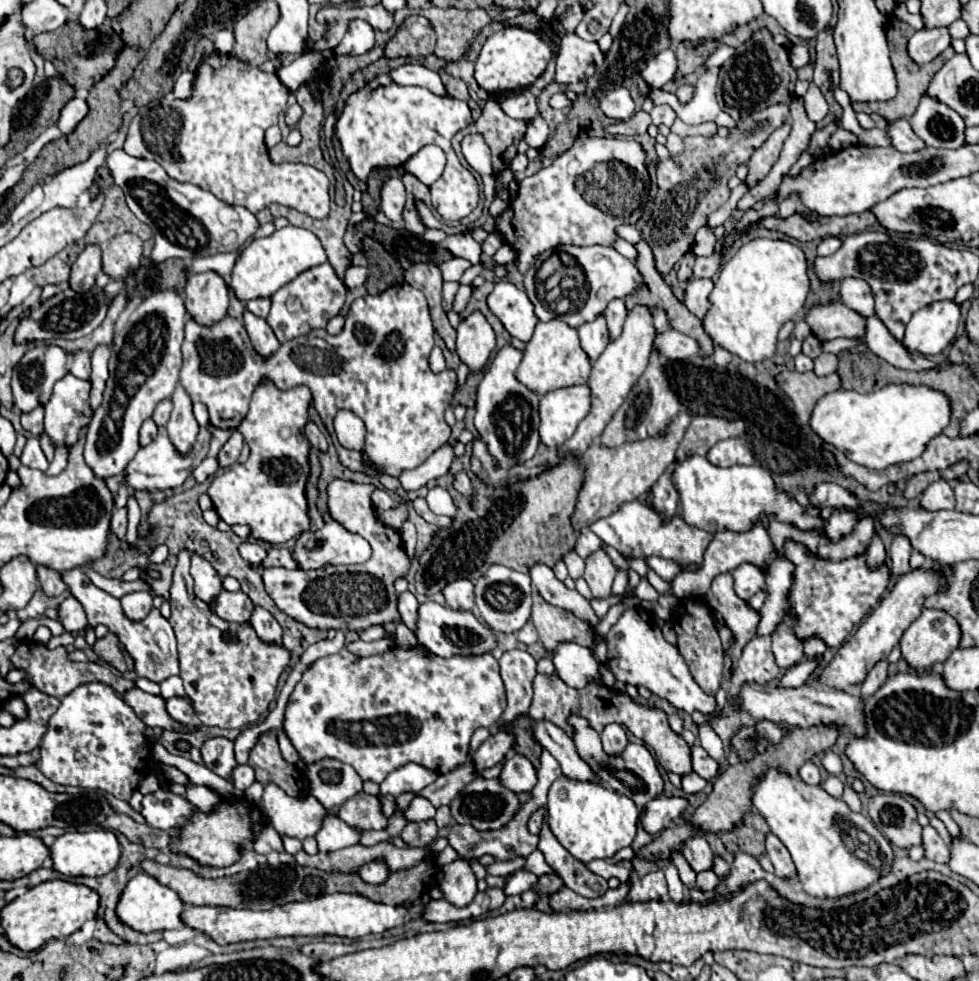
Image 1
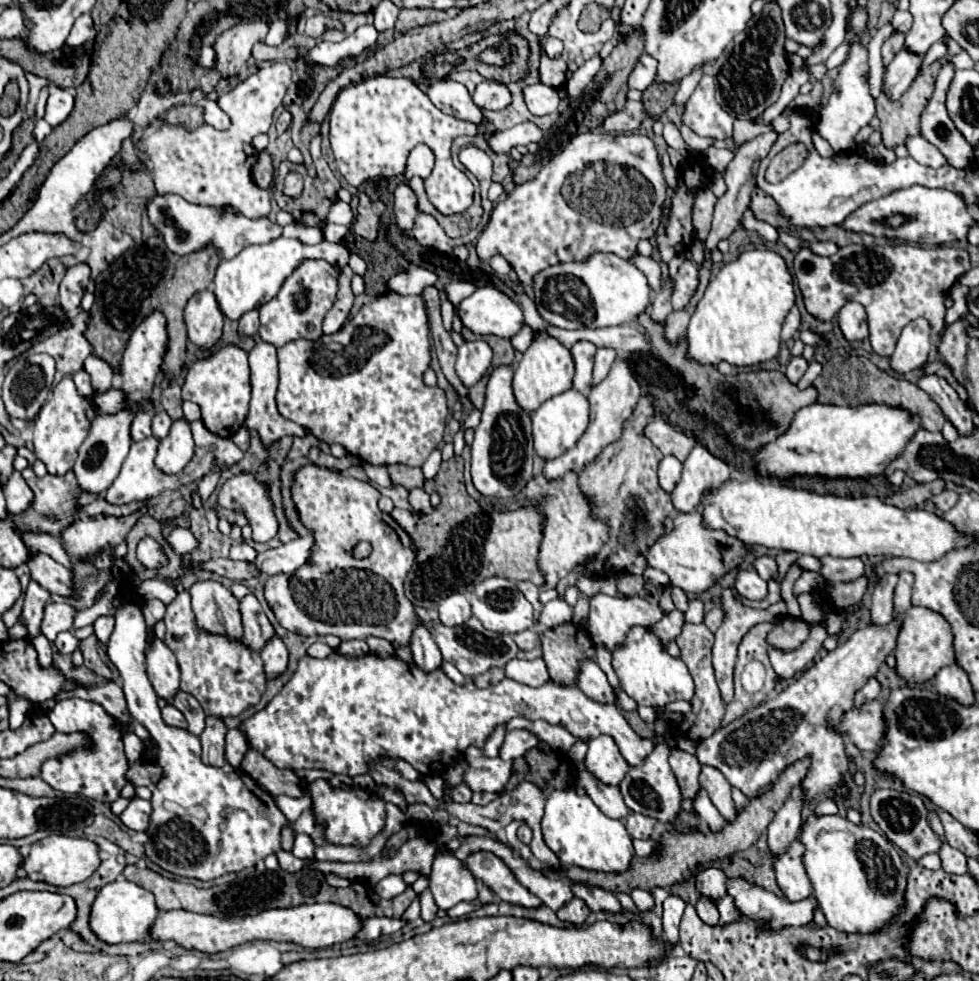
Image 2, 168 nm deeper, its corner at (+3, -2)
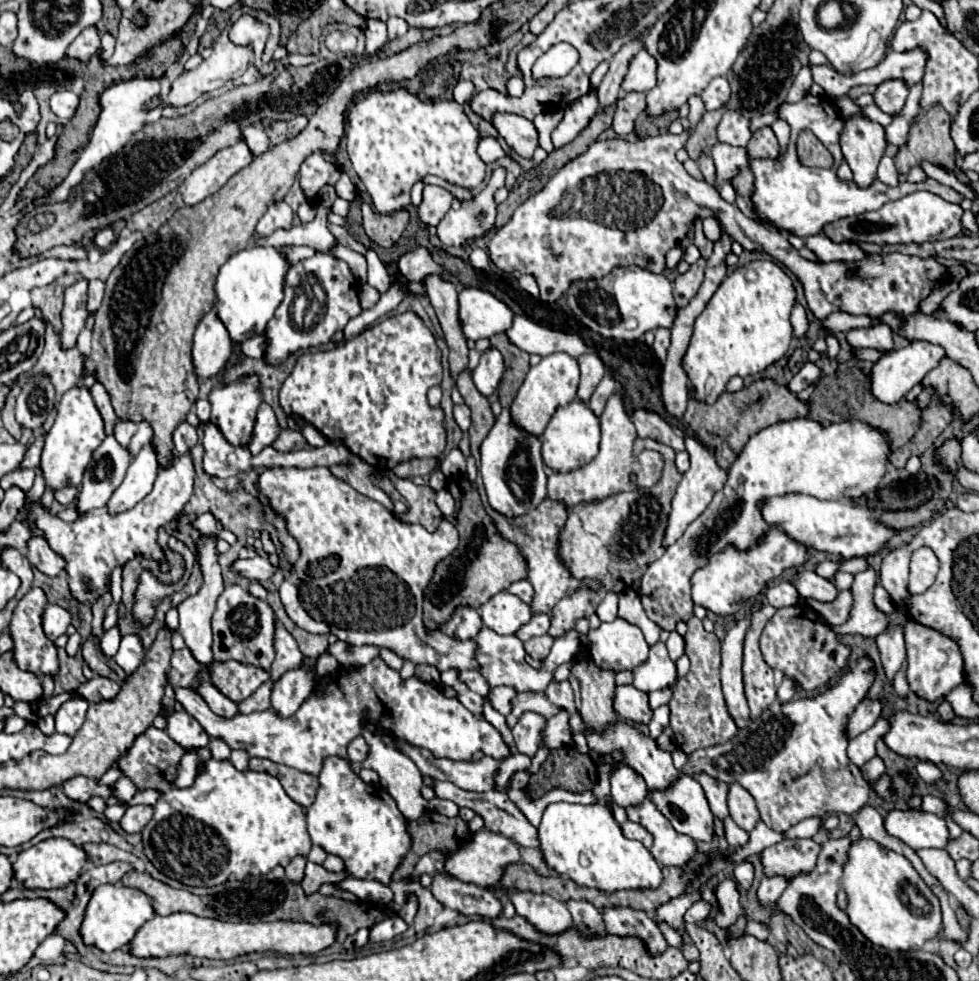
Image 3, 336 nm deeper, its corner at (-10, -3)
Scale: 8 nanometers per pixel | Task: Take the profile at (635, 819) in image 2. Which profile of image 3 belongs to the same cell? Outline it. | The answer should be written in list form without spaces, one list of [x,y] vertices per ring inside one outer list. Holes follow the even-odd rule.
[[[624,822],[624,824],[620,824],[620,828],[622,828],[622,834],[624,834],[626,838],[638,840],[638,842],[642,842],[646,848],[652,846],[650,834],[648,834],[646,830],[642,830],[642,826],[638,826],[636,822]]]

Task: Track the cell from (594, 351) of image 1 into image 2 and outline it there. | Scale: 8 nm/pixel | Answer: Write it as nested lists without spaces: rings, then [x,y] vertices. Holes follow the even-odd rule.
[[[577,341],[571,347],[573,359],[575,359],[575,379],[573,387],[581,393],[587,393],[591,379],[593,379],[593,361],[595,361],[597,347],[591,341]]]

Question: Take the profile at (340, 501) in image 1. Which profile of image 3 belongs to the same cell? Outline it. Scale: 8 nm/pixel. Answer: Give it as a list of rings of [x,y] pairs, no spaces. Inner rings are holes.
[[[270,468],[258,476],[256,488],[268,500],[274,514],[286,520],[286,530],[300,544],[300,556],[290,568],[288,578],[280,586],[282,604],[292,622],[312,634],[336,634],[352,646],[372,644],[390,648],[402,660],[414,664],[430,664],[440,672],[446,670],[478,670],[478,644],[474,640],[454,642],[442,630],[426,632],[422,624],[424,590],[428,588],[434,568],[440,560],[458,548],[458,530],[446,518],[436,532],[428,532],[418,524],[404,524],[390,514],[380,502],[358,494],[346,482],[334,478],[326,468]]]

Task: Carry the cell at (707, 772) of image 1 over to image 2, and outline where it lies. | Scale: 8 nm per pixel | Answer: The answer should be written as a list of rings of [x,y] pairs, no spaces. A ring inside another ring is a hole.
[[[701,765],[699,783],[709,793],[713,805],[719,809],[719,813],[723,815],[723,819],[733,821],[737,811],[735,811],[735,803],[731,799],[731,785],[723,777],[723,773],[719,769],[709,767],[709,765]]]

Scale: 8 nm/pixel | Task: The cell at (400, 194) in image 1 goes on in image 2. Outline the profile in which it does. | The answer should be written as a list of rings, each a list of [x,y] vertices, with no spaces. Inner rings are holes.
[[[397,185],[395,189],[395,203],[393,203],[393,215],[395,215],[395,221],[397,221],[397,227],[401,229],[411,229],[413,227],[413,221],[417,217],[417,199],[415,199],[415,193],[405,185]]]

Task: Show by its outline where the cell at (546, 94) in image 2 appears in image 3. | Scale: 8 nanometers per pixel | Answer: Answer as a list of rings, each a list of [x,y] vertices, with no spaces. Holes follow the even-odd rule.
[[[520,76],[508,78],[506,90],[508,90],[510,96],[522,96],[522,92],[524,92],[524,82],[522,82],[522,78],[520,78]]]

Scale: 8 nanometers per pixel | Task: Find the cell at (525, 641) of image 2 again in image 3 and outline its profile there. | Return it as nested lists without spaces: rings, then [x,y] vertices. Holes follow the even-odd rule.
[[[548,634],[544,636],[538,636],[538,638],[530,638],[528,642],[524,642],[524,650],[528,656],[532,656],[534,660],[544,660],[546,654],[550,652],[550,646],[552,646],[552,638]]]

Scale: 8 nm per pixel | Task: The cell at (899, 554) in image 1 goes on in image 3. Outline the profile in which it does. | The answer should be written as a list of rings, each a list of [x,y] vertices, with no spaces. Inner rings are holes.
[[[890,626],[884,634],[880,634],[876,638],[876,644],[878,644],[878,650],[880,650],[884,674],[886,674],[888,682],[892,684],[896,672],[900,672],[906,664],[906,646],[904,646],[902,628]]]

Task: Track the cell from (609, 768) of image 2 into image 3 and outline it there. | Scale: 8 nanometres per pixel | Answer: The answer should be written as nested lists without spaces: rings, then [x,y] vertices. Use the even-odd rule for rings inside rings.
[[[618,762],[614,766],[616,770],[612,774],[612,800],[622,808],[640,806],[648,796],[642,776],[630,770],[630,766],[626,766],[624,762]]]

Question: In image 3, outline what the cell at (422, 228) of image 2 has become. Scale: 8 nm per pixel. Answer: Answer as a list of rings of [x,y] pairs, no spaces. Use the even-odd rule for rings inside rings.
[[[496,168],[488,186],[464,202],[454,202],[448,214],[438,224],[438,238],[444,246],[462,246],[464,240],[486,236],[496,218],[494,192],[504,186],[504,170]],[[478,212],[484,212],[484,220],[478,218]]]

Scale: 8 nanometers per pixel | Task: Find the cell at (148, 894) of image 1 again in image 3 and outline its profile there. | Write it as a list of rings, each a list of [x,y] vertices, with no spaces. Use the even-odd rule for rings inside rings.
[[[104,884],[98,886],[84,912],[84,920],[80,924],[80,938],[86,946],[100,948],[102,952],[114,952],[130,942],[138,928],[154,916],[154,908],[150,906],[150,900],[146,894],[134,888],[126,888],[122,884]]]

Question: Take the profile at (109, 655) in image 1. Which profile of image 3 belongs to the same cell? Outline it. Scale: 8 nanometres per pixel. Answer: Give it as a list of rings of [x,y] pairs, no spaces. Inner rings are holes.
[[[90,636],[90,638],[82,644],[82,658],[84,658],[84,662],[86,662],[96,674],[106,676],[106,678],[112,678],[112,680],[118,678],[116,672],[110,670],[106,656],[100,652],[100,648],[98,648],[98,638]]]

